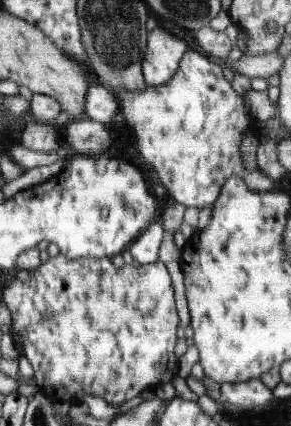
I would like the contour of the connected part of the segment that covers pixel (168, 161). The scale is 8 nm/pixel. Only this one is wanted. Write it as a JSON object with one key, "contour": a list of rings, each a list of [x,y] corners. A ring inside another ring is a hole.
{"contour":[[[198,48],[187,50],[179,69],[165,85],[145,87],[142,91],[128,91],[123,87],[111,90],[118,99],[119,112],[125,123],[132,129],[137,141],[137,149],[148,164],[157,171],[163,186],[167,188],[167,199],[173,199],[189,208],[211,207],[220,198],[221,188],[233,176],[239,176],[254,192],[269,192],[275,181],[267,177],[261,169],[249,171],[243,167],[239,146],[245,131],[255,129],[255,121],[244,109],[244,99],[226,81],[221,71],[221,62],[213,60]]]}

